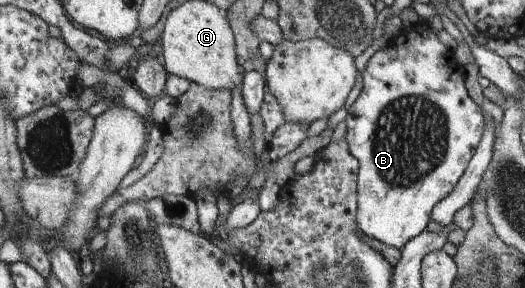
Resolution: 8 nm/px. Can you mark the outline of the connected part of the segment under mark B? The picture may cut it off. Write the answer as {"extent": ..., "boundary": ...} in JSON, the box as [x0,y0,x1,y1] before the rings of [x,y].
{"extent":[343,22,484,250],"boundary":[[[428,22],[416,23],[406,30],[394,35],[388,44],[377,51],[367,62],[363,74],[362,91],[355,102],[347,111],[346,126],[347,132],[343,137],[348,143],[350,154],[357,158],[359,162],[359,173],[357,174],[357,225],[366,236],[376,238],[401,250],[405,244],[426,230],[426,226],[431,219],[431,212],[434,205],[446,198],[450,191],[458,184],[460,177],[464,174],[470,159],[474,156],[477,144],[483,137],[484,116],[481,107],[478,106],[468,95],[468,90],[464,85],[466,80],[465,66],[460,66],[454,58],[454,50],[446,47],[439,39]]]}

